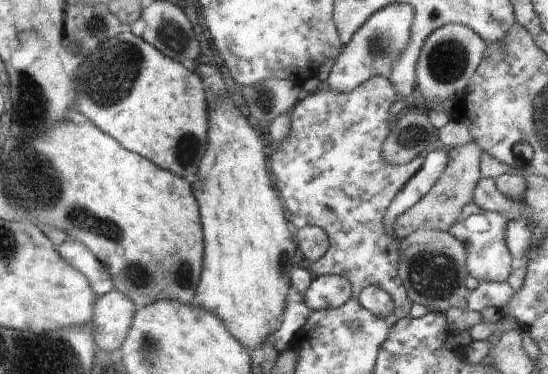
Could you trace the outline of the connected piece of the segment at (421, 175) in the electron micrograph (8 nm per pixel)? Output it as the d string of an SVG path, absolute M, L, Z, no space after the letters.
M434 150L426 155L422 167L406 182L406 185L394 197L383 219L385 230L393 233L394 220L409 207L417 204L427 191L440 179L449 162L444 150Z

